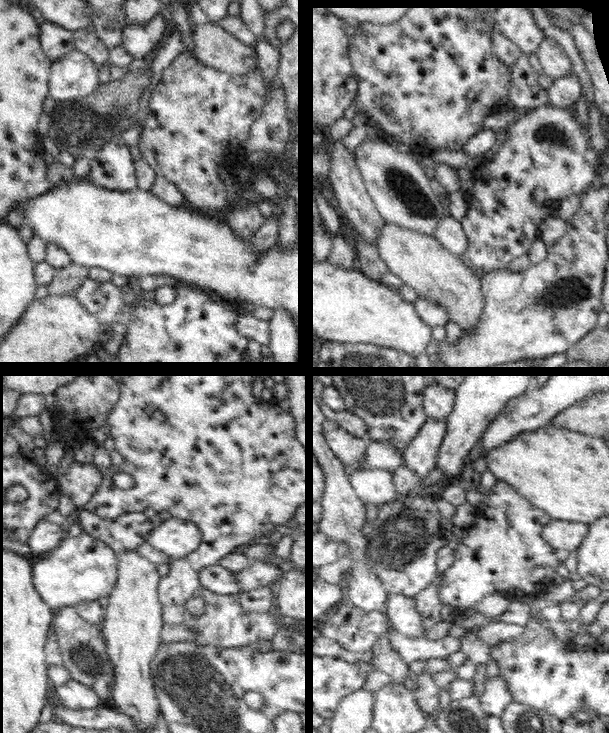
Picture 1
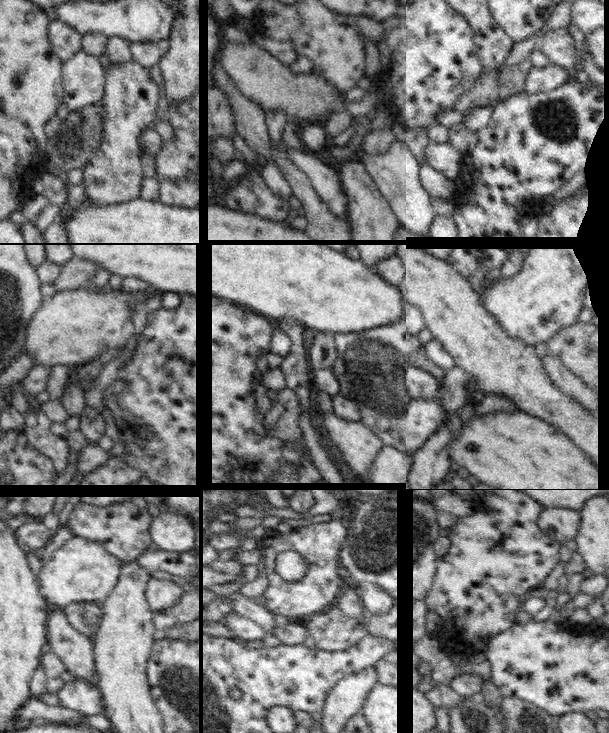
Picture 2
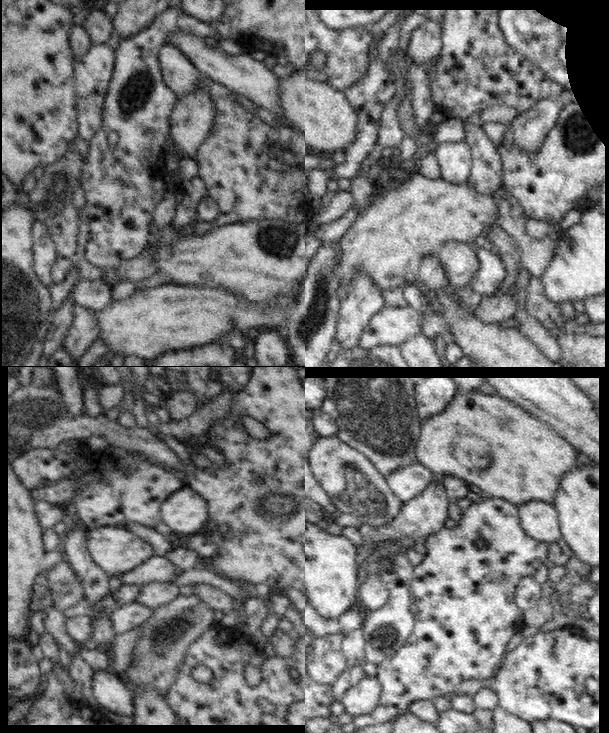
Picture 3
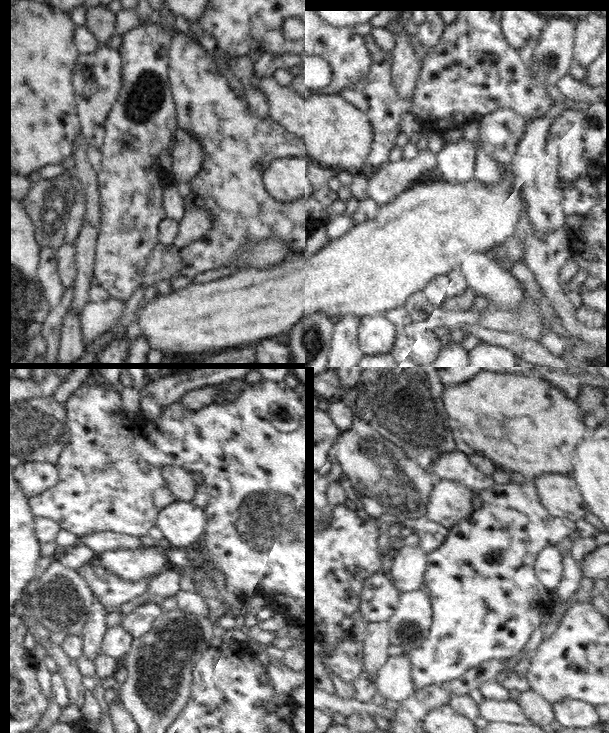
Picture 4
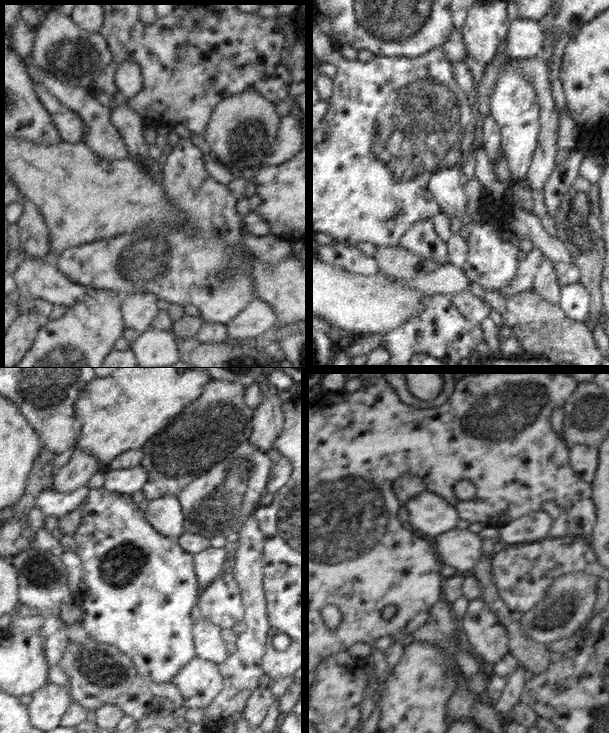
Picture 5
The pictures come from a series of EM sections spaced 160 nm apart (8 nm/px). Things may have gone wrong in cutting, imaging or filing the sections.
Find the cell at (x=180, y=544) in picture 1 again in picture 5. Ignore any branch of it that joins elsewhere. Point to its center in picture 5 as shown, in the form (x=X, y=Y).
(x=429, y=513)

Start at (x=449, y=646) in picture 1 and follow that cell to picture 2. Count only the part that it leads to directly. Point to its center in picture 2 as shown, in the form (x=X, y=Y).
(x=193, y=683)

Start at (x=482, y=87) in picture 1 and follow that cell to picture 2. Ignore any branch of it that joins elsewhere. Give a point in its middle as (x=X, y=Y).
(x=424, y=55)

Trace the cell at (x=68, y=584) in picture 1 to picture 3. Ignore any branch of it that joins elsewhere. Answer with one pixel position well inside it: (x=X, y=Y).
(x=116, y=551)

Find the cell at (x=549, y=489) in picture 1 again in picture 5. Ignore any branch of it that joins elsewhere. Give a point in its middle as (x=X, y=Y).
(x=118, y=413)

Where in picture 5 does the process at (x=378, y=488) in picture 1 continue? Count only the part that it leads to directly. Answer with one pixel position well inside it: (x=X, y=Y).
(x=126, y=482)

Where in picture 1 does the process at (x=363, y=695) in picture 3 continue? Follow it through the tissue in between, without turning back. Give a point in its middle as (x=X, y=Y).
(x=354, y=716)

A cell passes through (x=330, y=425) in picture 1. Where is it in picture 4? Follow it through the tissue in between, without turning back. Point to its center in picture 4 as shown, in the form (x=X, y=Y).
(x=377, y=469)

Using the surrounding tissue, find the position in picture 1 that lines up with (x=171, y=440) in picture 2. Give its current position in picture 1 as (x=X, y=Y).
(x=181, y=454)

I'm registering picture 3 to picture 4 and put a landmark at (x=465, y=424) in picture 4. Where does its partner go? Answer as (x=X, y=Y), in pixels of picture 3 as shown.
(x=441, y=442)

